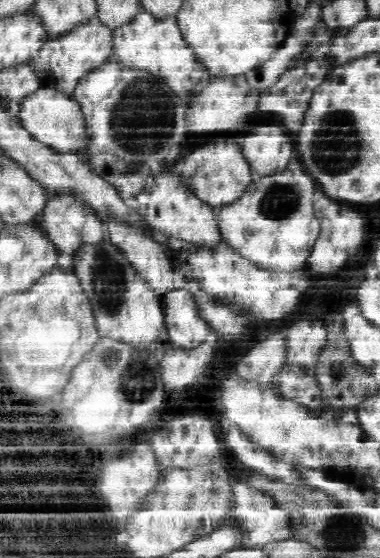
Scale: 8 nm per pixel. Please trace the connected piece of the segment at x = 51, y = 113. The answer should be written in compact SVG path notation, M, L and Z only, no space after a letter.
M40 85L18 103L20 119L28 133L60 152L82 148L82 142L86 140L86 119L80 102L75 100L72 93L55 85Z

